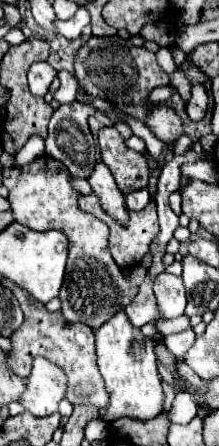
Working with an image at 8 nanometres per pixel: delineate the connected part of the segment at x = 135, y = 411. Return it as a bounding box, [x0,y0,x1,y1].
[96,312,162,422]

